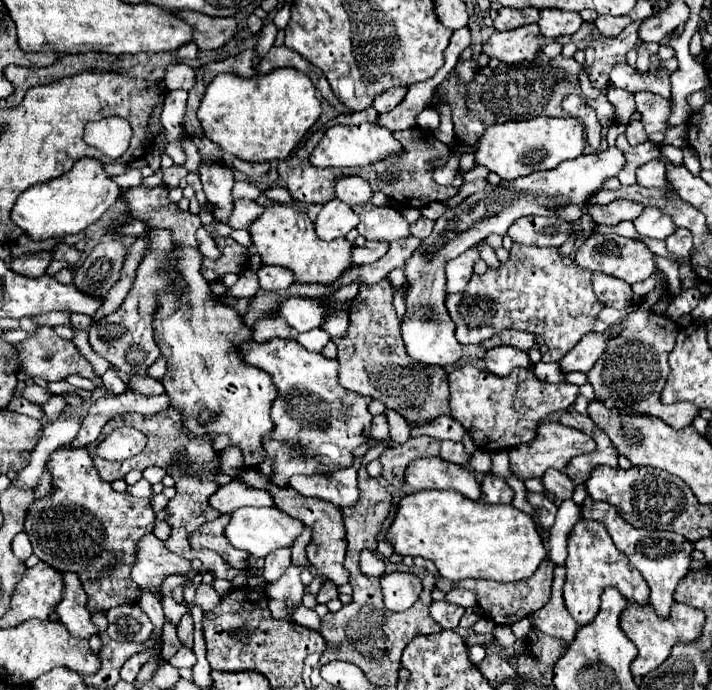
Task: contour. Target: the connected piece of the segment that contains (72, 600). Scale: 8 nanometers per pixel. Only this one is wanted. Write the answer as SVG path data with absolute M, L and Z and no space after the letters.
M65 574L65 600L57 606L57 614L69 632L77 638L89 640L91 636L101 636L99 628L91 620L91 612L87 610L87 594L79 582L77 574Z

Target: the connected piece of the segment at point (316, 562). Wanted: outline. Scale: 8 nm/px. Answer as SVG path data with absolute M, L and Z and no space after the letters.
M249 470L245 472L247 474L247 480L251 480L253 486L257 488L267 488L273 496L273 502L275 502L275 508L301 520L303 524L307 524L313 534L311 534L311 542L307 544L307 556L311 560L311 564L321 572L325 574L333 584L337 586L343 586L349 582L349 574L345 572L343 568L343 560L345 560L345 548L347 548L347 540L345 540L345 526L341 522L341 510L331 504L331 502L325 502L321 498L307 498L303 494L299 494L297 490L293 488L279 488L279 486L273 486L269 484L269 480L265 480L265 476L255 476L255 470Z

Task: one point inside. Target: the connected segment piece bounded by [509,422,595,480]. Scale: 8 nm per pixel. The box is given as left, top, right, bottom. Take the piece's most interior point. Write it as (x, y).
(555, 445)

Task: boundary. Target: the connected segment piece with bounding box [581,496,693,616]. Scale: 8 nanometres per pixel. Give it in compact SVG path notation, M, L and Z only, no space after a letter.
M589 496L581 504L581 514L583 514L585 520L599 520L599 522L607 524L609 534L611 534L613 542L617 544L617 548L629 558L629 562L647 580L649 590L651 590L649 604L655 608L655 612L659 616L669 616L671 604L675 602L673 600L673 592L675 592L677 584L681 582L681 578L685 578L687 572L689 572L693 544L689 540L685 540L683 536L679 536L677 532L633 528L627 520L621 518L621 514L617 512L617 508L613 508L611 504L605 504L605 502L593 502L593 498L589 498Z

